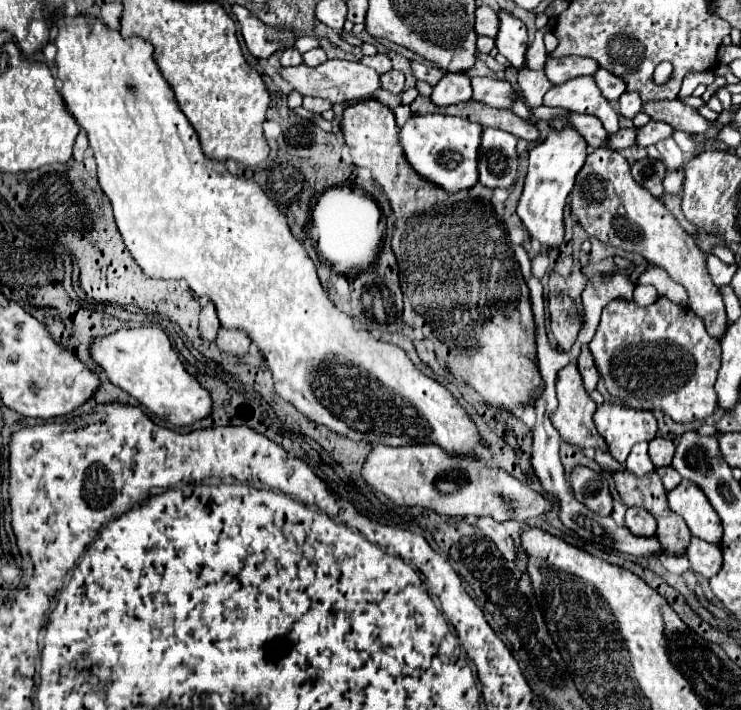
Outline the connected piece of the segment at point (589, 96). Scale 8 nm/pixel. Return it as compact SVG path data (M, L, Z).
M578 77L562 87L552 87L544 95L546 107L562 107L576 113L596 115L608 133L619 131L618 113L604 99L594 77Z

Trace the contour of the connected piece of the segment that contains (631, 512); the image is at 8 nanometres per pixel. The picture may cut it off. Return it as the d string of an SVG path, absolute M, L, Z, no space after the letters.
M628 507L626 527L634 535L642 535L642 537L654 537L656 535L656 519L642 507Z

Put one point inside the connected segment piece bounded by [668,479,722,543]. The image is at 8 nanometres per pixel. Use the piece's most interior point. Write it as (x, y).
(687, 500)

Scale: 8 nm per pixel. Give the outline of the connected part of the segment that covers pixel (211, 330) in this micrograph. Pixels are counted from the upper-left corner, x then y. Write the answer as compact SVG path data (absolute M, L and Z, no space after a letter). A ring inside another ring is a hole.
M206 303L200 313L200 333L204 339L214 341L218 329L220 329L220 321L216 315L216 307L214 307L214 303Z

